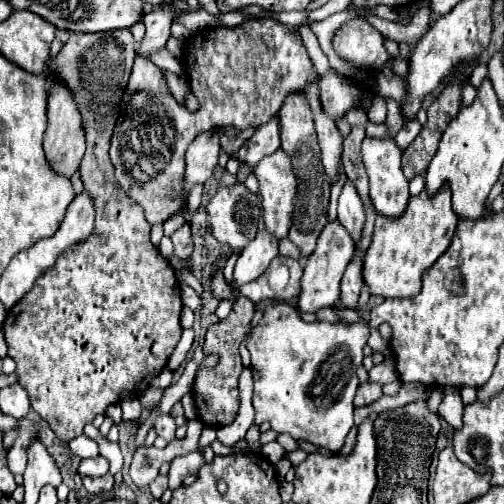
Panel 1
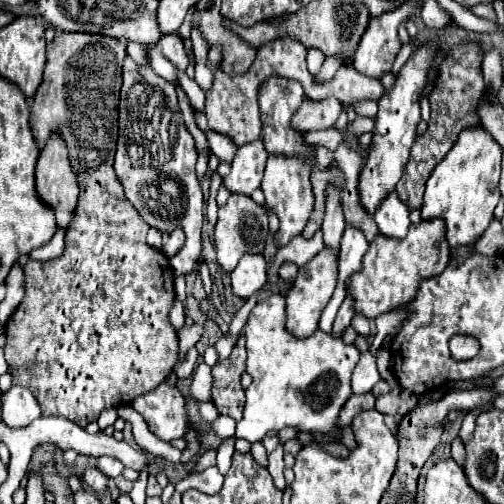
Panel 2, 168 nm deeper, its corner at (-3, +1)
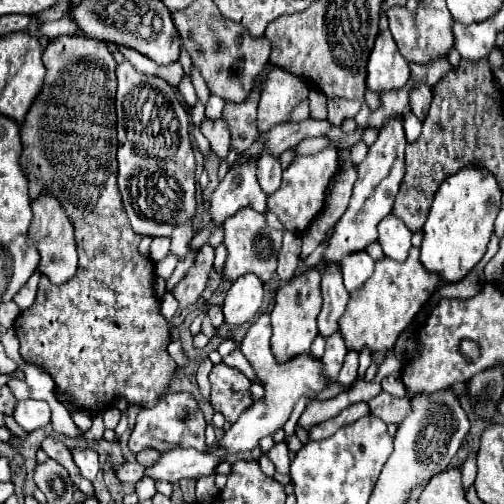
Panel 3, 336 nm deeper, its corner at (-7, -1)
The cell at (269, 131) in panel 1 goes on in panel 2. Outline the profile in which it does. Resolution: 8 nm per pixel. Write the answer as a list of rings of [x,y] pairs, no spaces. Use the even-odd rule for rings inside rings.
[[[261,139],[239,147],[231,161],[231,173],[223,177],[223,187],[231,193],[253,193],[263,179],[267,157]]]

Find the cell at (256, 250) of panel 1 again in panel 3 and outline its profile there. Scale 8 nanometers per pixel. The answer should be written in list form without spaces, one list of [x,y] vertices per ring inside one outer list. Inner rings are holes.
[[[255,273],[241,275],[227,291],[223,315],[229,325],[243,325],[253,321],[263,303],[263,281]]]

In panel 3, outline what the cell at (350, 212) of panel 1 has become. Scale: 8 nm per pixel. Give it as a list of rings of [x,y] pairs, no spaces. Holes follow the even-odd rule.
[[[355,251],[343,257],[341,261],[343,271],[343,283],[347,291],[355,291],[361,287],[373,273],[373,259],[367,255],[367,251]]]

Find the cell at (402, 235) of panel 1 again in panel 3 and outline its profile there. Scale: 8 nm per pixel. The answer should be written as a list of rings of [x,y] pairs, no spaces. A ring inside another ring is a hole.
[[[411,247],[409,257],[399,263],[383,257],[375,261],[375,271],[363,287],[355,289],[349,295],[347,309],[339,319],[339,329],[347,339],[347,349],[361,351],[369,347],[371,351],[387,351],[395,345],[399,333],[411,323],[411,319],[419,313],[423,303],[433,295],[439,281],[439,273],[431,273],[419,261],[419,249]]]

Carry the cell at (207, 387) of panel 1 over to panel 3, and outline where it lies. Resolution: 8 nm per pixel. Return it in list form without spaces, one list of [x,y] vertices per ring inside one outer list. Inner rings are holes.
[[[215,365],[211,375],[211,407],[221,411],[229,423],[235,423],[243,409],[251,405],[251,381],[235,367]]]

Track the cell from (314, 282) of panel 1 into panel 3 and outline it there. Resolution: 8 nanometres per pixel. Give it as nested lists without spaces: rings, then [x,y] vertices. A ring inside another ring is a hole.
[[[317,267],[307,269],[303,275],[297,275],[277,291],[275,309],[271,311],[271,349],[275,349],[275,357],[279,357],[279,361],[287,361],[287,357],[295,353],[309,351],[313,339],[319,335],[317,315],[321,311],[321,303],[321,271]]]

